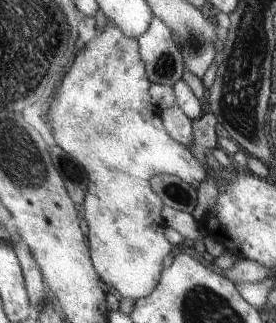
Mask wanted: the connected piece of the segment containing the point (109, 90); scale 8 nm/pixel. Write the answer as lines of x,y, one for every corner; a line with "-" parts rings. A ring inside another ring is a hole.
107,19
103,32
97,32
97,35
86,45
85,49
78,49
75,52
69,69
51,96
52,101
48,113
49,123
51,123
51,126
53,127
53,134
56,143
65,149
65,151
68,151
74,158
77,158
78,161
86,167
90,175
91,186
82,207
82,216
88,222
88,241
90,242
90,250
92,251
94,266
100,273
105,286
111,285
111,287
114,287
120,295
133,299
134,301
137,301
139,298
150,296
157,289
165,269
163,259
171,253
171,248
173,246
166,235
163,222
164,201
153,189
152,177
157,174
175,174
197,188
201,183
203,183
203,181
205,181
205,179
207,179
209,173
209,170
205,171
205,167
199,163
199,159
193,155
188,147
185,147
184,144
180,144
176,139
173,139
172,135
169,135
159,105
153,103
153,97
151,97
151,93
149,93
151,84
152,81
149,77
148,69
140,52
139,38
130,38
122,28
117,27
117,24
114,24

